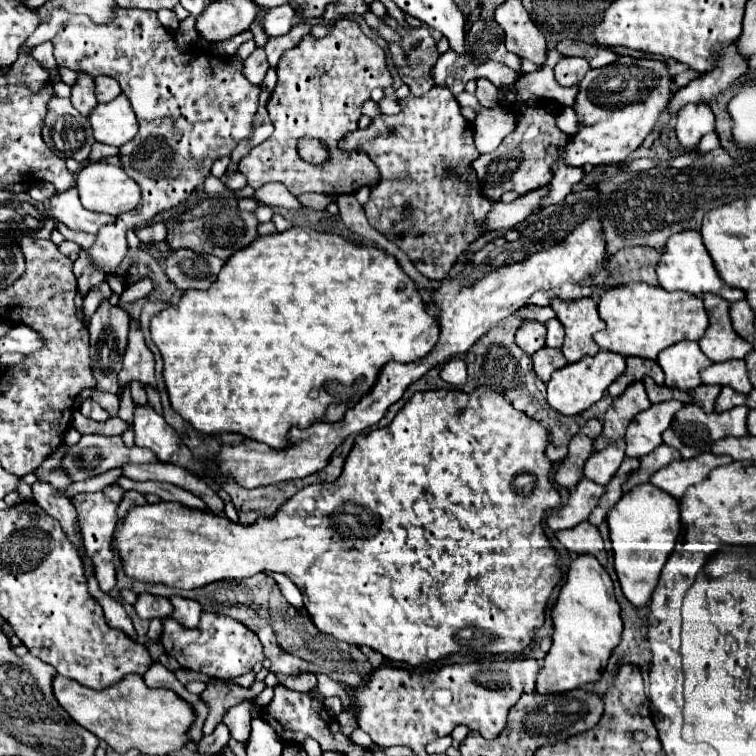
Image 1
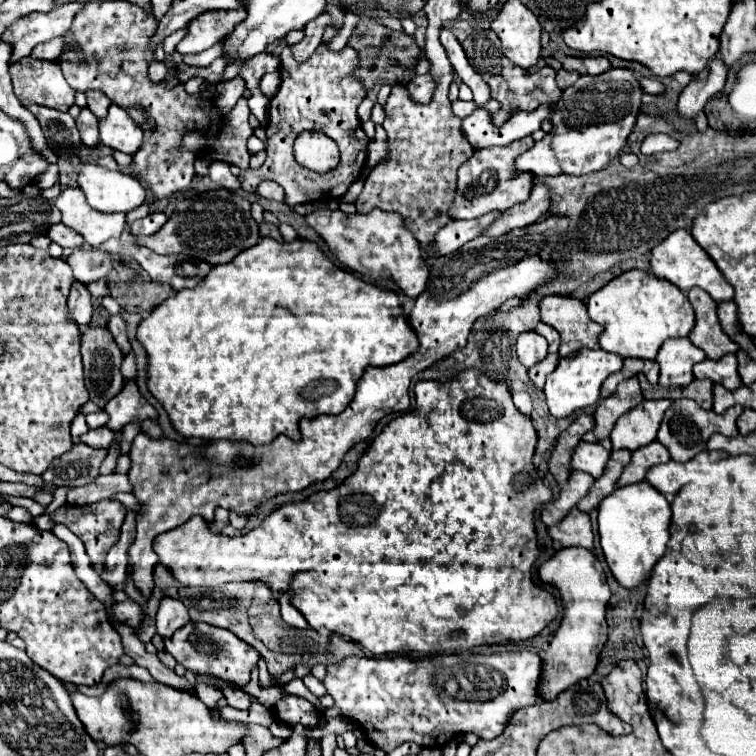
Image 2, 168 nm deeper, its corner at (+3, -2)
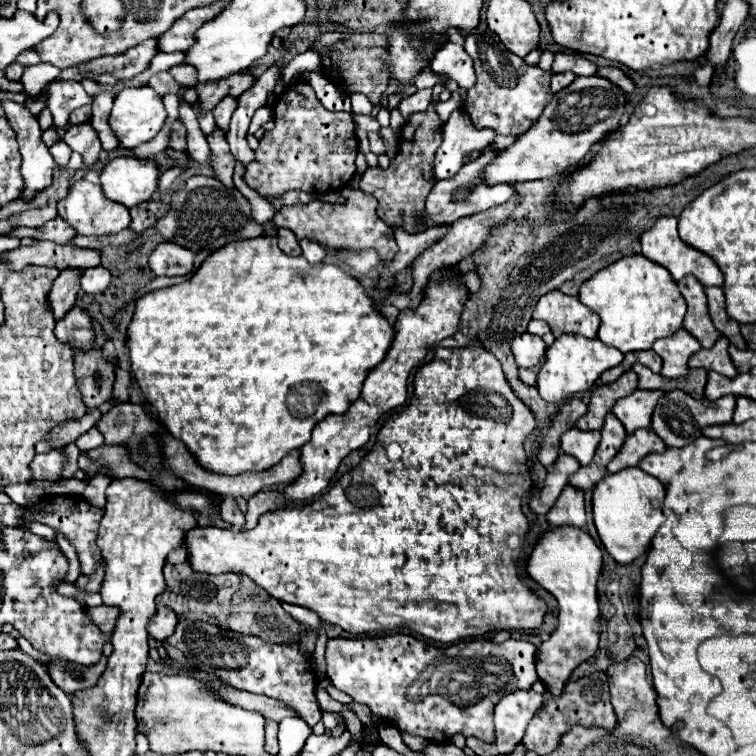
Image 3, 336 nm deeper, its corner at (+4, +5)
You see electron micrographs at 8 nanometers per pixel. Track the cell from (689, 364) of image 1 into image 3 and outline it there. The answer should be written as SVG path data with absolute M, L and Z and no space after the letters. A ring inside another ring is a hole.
M684 328L676 330L676 334L668 338L660 338L654 342L654 352L664 360L662 376L680 378L688 374L688 358L700 350L700 342Z

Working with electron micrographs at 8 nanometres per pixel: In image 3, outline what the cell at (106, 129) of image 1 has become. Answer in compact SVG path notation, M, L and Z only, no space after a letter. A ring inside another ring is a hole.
M124 88L116 98L114 98L114 108L110 114L110 126L114 134L118 136L120 144L124 148L136 148L138 144L144 144L152 140L164 126L168 114L162 102L162 96L156 94L152 88Z

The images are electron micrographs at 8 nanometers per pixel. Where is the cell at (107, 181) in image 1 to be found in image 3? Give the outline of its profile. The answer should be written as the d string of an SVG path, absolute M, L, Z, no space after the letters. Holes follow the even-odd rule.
M118 156L112 158L102 170L102 190L106 198L132 208L140 202L146 202L158 190L160 164L136 156Z

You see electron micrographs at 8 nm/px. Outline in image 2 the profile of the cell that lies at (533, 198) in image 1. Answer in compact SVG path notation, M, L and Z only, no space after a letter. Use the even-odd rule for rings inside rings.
M487 213L485 217L477 217L477 221L451 221L435 235L433 249L441 255L453 253L469 239L483 235L489 229L489 225L493 225L493 221L497 221L501 215L503 213Z

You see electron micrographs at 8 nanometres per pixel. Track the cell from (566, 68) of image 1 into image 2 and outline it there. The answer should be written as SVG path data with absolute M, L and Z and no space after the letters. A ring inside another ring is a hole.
M559 69L557 71L557 85L561 91L565 91L567 87L571 87L581 75L579 73L573 73L573 71L565 71L565 69Z

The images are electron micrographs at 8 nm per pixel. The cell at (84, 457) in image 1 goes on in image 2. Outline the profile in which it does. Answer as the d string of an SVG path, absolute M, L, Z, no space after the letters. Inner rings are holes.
M77 443L67 453L53 459L41 477L55 485L87 485L99 477L99 467L105 457L107 449L93 449L85 443Z

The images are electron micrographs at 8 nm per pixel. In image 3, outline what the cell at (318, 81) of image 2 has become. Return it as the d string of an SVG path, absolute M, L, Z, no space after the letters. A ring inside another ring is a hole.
M298 82L286 88L274 102L274 130L264 132L256 158L246 166L244 180L258 194L282 196L288 190L324 194L342 190L356 174L356 124L350 112L330 112L316 98L312 86Z

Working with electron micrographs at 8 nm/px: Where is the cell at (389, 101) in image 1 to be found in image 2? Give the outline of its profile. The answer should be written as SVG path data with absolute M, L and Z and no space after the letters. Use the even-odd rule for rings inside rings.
M381 125L375 127L375 141L369 145L369 161L367 161L367 167L365 171L373 169L381 159L387 157L387 147L385 147L385 141L387 141L387 135L385 135L385 129Z

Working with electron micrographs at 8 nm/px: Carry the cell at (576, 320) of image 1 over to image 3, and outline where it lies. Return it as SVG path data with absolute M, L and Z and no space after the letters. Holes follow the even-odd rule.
M560 290L544 294L534 310L536 320L544 320L552 334L584 334L592 338L598 334L598 316L586 308L578 298L566 296Z

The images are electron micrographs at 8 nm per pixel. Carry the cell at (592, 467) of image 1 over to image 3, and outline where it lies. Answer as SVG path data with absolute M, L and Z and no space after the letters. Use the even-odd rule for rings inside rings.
M572 428L566 434L562 434L560 448L564 454L574 456L582 466L586 466L592 462L598 442L600 442L600 432L594 432L594 430L582 432L578 428Z

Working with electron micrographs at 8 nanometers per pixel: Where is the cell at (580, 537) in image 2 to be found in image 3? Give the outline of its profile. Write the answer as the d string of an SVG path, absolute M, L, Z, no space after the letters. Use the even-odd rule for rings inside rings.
M566 486L552 506L552 510L546 514L552 528L556 526L578 526L586 528L586 514L584 514L584 496L582 490L576 490L574 486Z

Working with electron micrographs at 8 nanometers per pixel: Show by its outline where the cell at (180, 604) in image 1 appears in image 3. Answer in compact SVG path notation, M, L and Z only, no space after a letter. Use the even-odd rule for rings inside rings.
M160 604L156 608L156 614L152 616L152 620L148 622L148 634L154 640L162 642L162 640L166 640L174 632L176 624L178 624L178 616L170 608L166 608L166 606Z

